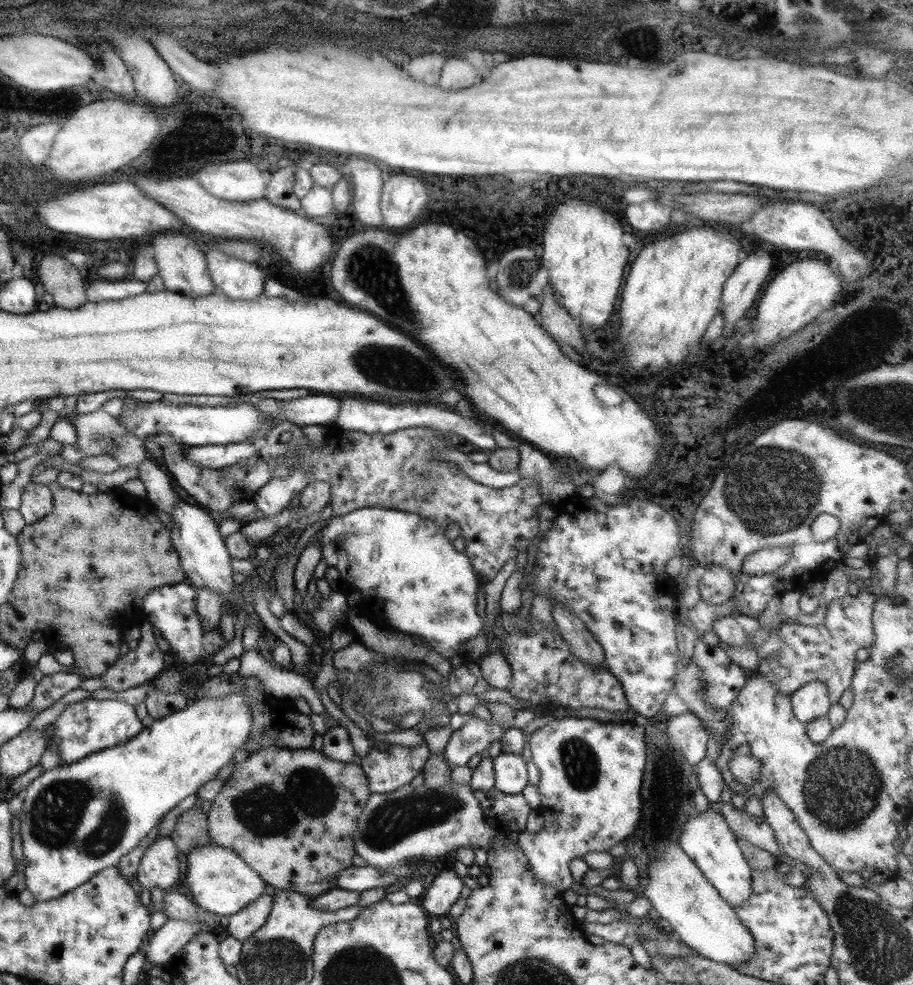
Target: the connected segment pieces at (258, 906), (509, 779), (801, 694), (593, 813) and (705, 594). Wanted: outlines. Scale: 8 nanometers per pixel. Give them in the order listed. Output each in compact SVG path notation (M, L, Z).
M264 895L256 898L250 905L229 916L228 932L241 943L248 940L268 920L273 905L272 896Z
M501 752L492 758L495 774L495 787L498 791L507 794L520 794L529 784L527 761L523 754L508 754Z
M819 680L806 683L790 696L793 713L804 727L812 720L826 716L832 705L826 683Z
M567 717L562 720L552 720L548 722L546 726L540 728L538 731L531 735L530 750L532 750L531 760L536 763L540 773L540 782L537 784L537 791L540 794L540 810L542 816L544 816L544 826L542 830L536 832L536 835L528 835L527 833L521 835L518 838L519 848L526 854L529 870L536 876L536 880L556 888L560 892L564 892L566 888L572 888L574 881L572 879L572 873L570 873L569 864L576 858L583 858L588 852L594 851L606 851L608 852L611 846L622 842L626 836L630 836L634 830L636 830L636 824L638 824L638 818L640 818L640 806L642 806L641 786L644 778L644 769L646 766L646 743L644 742L645 728L644 723L639 722L632 724L632 722L601 722L590 718L577 718Z
M706 566L698 585L702 599L716 605L726 604L735 590L730 570L722 566Z

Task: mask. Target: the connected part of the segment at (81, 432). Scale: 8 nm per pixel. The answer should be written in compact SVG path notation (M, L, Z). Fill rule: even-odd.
M102 407L88 414L78 414L75 408L70 410L66 417L74 424L76 434L78 434L78 440L75 446L82 451L82 454L84 454L86 458L108 454L108 456L112 456L112 458L120 464L118 470L123 469L125 466L126 468L136 468L136 470L138 470L138 466L140 466L144 460L147 460L147 448L145 448L143 440L136 437L134 433L130 433L128 429L124 429L124 425L116 419L116 416L111 415L108 411L102 409Z

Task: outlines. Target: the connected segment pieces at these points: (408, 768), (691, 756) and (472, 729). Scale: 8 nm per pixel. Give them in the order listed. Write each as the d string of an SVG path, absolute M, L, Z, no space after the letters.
M385 743L372 747L365 757L362 757L360 766L368 777L371 793L392 793L392 791L407 785L420 772L423 772L424 765L430 757L428 743L404 747L402 745Z
M682 713L669 718L666 741L686 763L697 765L706 756L708 732L694 713Z
M470 718L462 728L453 732L443 751L450 770L467 765L474 754L487 750L492 742L500 740L506 732L507 730L493 720L491 724L488 720Z

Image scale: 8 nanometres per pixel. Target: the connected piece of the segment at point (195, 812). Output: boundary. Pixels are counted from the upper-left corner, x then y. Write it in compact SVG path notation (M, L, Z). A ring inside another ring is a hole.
M192 807L180 815L171 837L178 850L186 855L194 847L212 845L213 841L208 834L208 819L202 808Z

